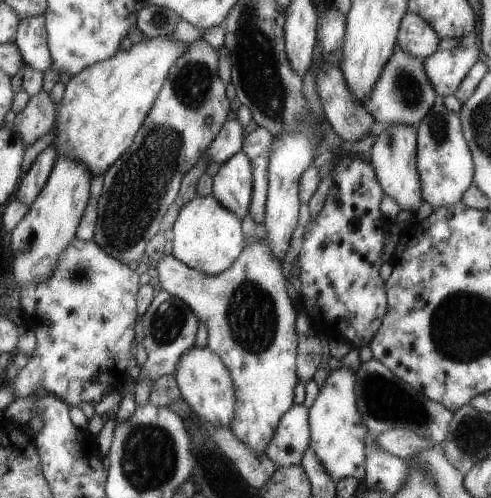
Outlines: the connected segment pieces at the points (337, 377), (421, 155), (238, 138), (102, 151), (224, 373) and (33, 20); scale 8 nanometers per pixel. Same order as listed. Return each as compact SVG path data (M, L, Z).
M342 366L331 371L324 384L319 387L318 398L309 409L311 446L316 457L324 464L326 471L335 481L353 477L362 482L366 477L367 427L359 414L357 377L350 366Z
M435 104L431 113L418 127L418 168L423 184L423 200L433 208L456 205L474 184L475 162L470 144L463 134L459 114L447 110L443 104Z
M230 118L223 125L223 129L220 130L220 133L215 137L215 141L211 143L209 148L206 151L209 160L207 164L210 163L219 163L222 165L224 162L227 162L234 154L237 154L244 147L244 128L242 128L242 124L234 118Z
M168 35L148 37L140 44L133 44L130 50L120 49L111 58L66 78L66 91L54 124L57 158L67 155L86 163L92 178L105 174L130 149L158 100L168 74L186 52L184 42L170 40Z
M194 346L186 352L177 363L176 381L182 398L200 418L216 426L231 429L238 409L238 396L235 394L234 380L223 360L207 347Z
M33 15L19 20L14 44L19 49L25 65L46 72L54 60L47 42L47 23L43 15Z

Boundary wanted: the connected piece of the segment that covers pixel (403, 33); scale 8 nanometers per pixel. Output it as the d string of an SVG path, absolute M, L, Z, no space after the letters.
M409 10L400 26L395 48L404 50L406 54L409 53L414 58L425 60L437 52L440 42L440 36L427 20Z

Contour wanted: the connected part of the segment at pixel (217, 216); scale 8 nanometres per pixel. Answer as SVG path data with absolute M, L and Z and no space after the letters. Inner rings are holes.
M213 195L197 196L180 210L170 230L173 255L185 266L208 275L218 275L231 269L243 253L246 236L242 232L242 218L233 214Z

